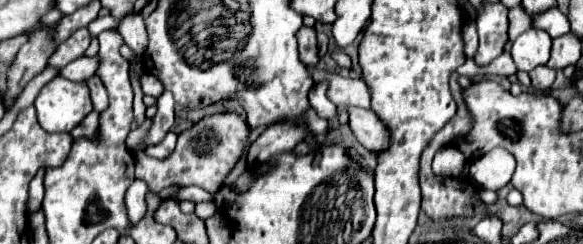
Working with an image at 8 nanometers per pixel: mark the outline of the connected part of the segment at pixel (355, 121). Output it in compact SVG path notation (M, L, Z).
M357 106L347 108L349 126L353 136L371 152L381 152L389 148L389 130L381 124L381 120L371 110L361 110Z

